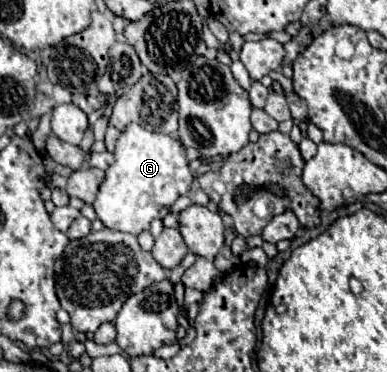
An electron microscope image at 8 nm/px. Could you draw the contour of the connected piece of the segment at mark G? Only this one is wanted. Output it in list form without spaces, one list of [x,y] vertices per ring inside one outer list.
[[[129,124],[121,132],[113,154],[115,162],[105,170],[105,180],[99,186],[93,208],[105,228],[139,236],[143,230],[149,230],[151,220],[157,218],[163,206],[171,206],[181,194],[189,192],[193,174],[185,158],[185,146],[173,136]]]

